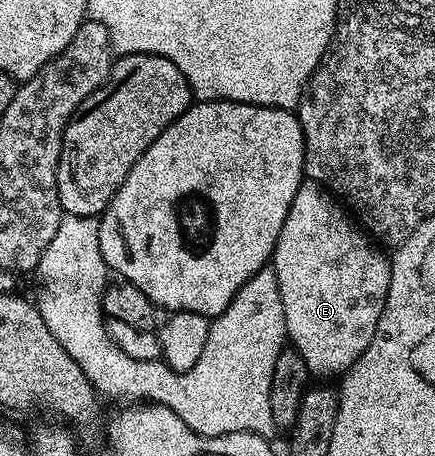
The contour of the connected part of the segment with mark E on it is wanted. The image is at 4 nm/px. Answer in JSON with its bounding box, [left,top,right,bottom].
[272,178,390,378]

